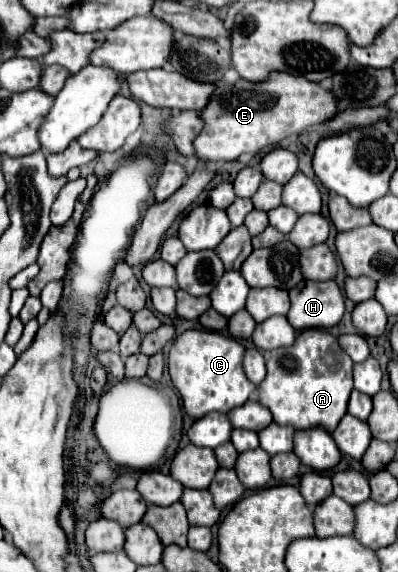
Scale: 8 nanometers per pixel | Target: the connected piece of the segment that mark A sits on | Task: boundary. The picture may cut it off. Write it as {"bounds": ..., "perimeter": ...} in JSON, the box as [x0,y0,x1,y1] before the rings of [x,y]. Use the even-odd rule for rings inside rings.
{"bounds":[258,332,354,432],"perimeter":[[[300,332],[292,346],[270,352],[270,360],[266,362],[268,374],[258,386],[260,404],[272,412],[274,422],[278,424],[294,426],[298,430],[322,426],[328,432],[334,432],[346,414],[352,392],[352,366],[354,362],[330,332]]]}

